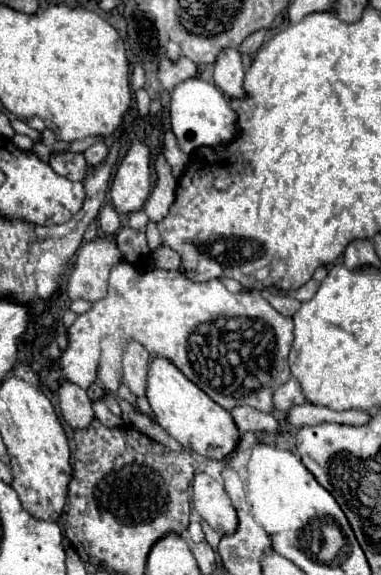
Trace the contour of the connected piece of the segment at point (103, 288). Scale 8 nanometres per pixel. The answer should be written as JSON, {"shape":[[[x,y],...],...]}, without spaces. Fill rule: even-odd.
{"shape":[[[93,239],[79,247],[75,267],[67,281],[71,301],[99,301],[107,295],[109,271],[121,261],[121,253],[111,239]]]}

